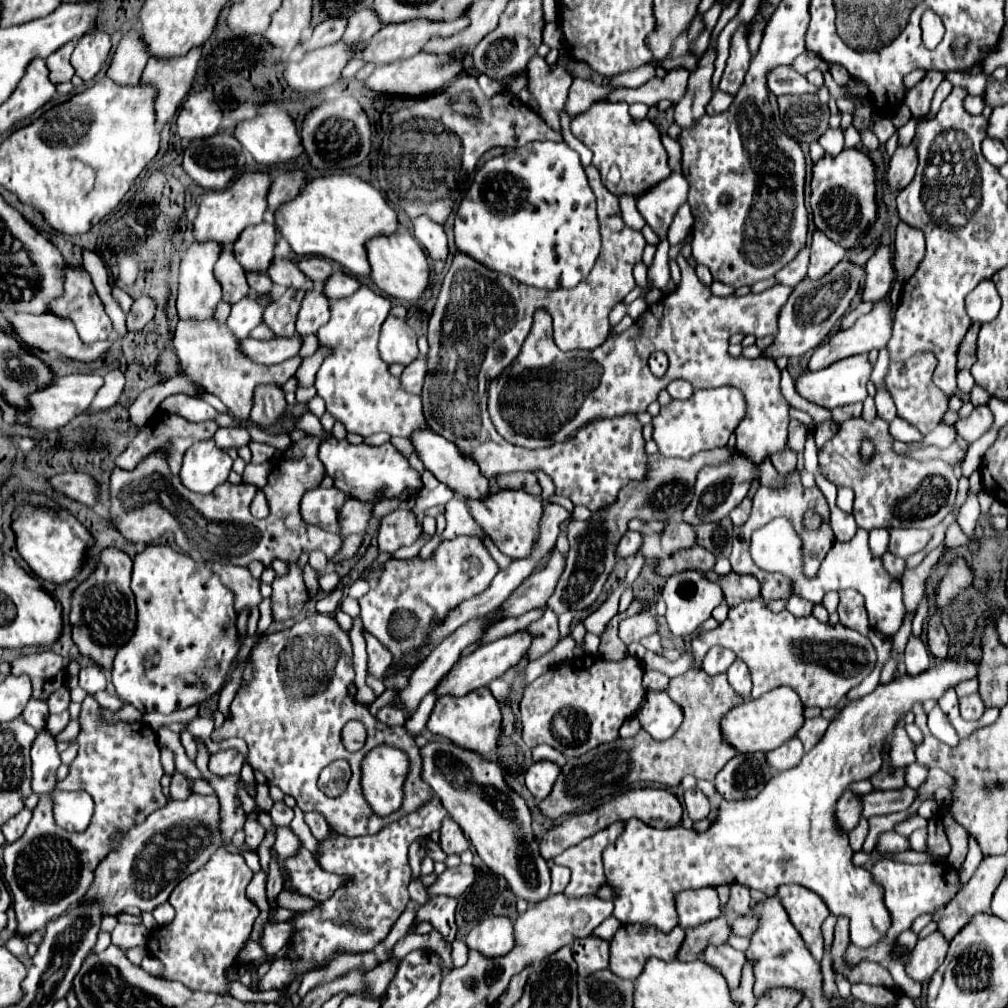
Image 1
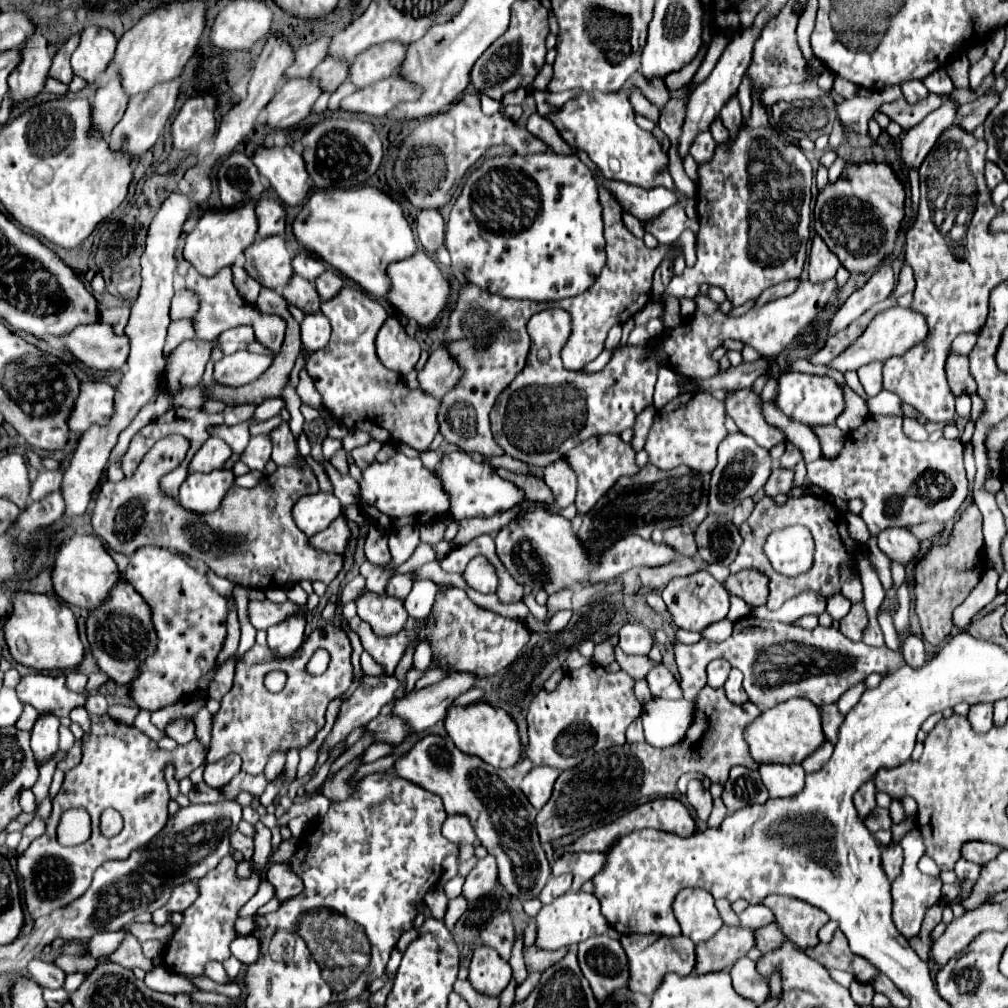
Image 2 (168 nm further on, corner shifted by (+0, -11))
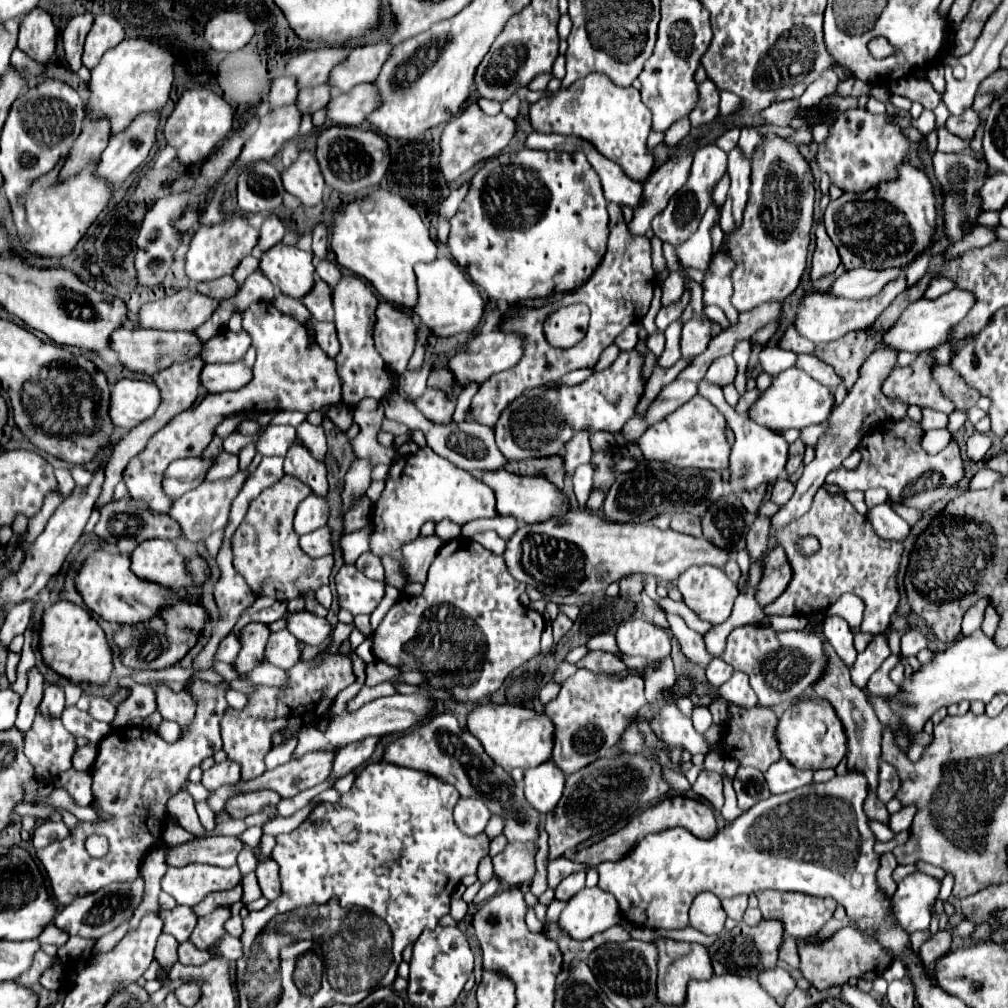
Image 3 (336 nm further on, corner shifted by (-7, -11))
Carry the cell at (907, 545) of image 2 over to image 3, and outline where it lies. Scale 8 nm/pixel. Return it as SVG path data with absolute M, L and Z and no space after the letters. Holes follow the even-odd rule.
M888 502L868 508L866 518L872 524L874 532L882 538L888 538L888 540L902 542L910 532L910 526L892 510L892 506Z

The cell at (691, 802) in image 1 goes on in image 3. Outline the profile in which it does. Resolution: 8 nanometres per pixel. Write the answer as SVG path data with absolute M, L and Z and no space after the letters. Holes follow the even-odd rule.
M702 770L700 776L698 776L698 780L696 780L696 784L692 786L692 790L698 796L706 798L716 810L722 808L724 796L722 796L722 778L720 778L720 774L710 772L710 770Z

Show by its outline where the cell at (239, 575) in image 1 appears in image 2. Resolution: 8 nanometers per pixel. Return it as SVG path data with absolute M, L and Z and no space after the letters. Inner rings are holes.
M249 600L247 606L247 614L249 614L249 622L257 628L257 630L267 630L269 626L285 620L289 614L303 610L301 606L293 604L293 602L285 602L285 604L275 604L271 600Z

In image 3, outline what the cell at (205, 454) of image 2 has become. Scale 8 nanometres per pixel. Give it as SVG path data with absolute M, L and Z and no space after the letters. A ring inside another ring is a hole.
M202 458L174 460L164 472L162 490L166 492L168 498L178 500L182 494L190 492L204 480L206 468L208 464L202 464Z

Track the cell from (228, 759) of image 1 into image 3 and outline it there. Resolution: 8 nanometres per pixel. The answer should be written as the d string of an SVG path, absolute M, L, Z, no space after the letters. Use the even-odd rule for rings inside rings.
M232 760L214 764L210 770L204 770L204 774L202 774L202 784L210 792L222 784L234 784L238 780L240 780L240 766Z

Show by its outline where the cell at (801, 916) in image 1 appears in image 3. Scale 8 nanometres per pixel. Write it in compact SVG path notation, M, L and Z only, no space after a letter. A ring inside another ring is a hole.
M762 890L756 894L764 918L778 918L794 938L810 938L832 918L836 902L832 898L810 898L810 894Z

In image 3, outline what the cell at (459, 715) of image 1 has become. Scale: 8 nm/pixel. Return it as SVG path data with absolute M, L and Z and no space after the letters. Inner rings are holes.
M486 704L478 706L468 716L468 730L482 742L486 754L502 766L506 772L514 768L534 768L550 760L554 748L554 724L544 712L534 712L530 708L512 706L512 704Z

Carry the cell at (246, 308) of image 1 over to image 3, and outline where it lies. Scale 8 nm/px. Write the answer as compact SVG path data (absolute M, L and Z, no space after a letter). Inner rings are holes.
M220 330L216 336L212 336L204 348L202 348L202 360L206 364L214 362L236 362L242 360L246 350L250 348L250 336L242 332L232 330Z

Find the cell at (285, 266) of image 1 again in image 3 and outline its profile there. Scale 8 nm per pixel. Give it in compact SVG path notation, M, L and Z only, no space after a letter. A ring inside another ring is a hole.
M316 276L316 284L310 290L310 294L306 294L304 298L304 306L312 312L314 320L324 320L324 322L332 322L334 320L334 308L332 308L332 288L326 286L326 282L322 282Z

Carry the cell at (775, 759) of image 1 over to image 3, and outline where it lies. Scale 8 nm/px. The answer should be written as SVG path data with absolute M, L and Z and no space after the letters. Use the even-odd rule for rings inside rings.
M780 758L766 770L766 782L772 794L784 794L790 790L796 790L800 786L806 786L812 782L810 770L798 770L786 762L786 758Z

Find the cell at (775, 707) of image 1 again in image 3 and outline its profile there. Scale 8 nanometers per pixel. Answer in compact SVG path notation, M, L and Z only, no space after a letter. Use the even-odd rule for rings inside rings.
M816 698L802 700L784 710L778 730L776 730L782 756L790 760L790 764L798 770L820 770L820 768L836 768L838 762L848 754L846 732L836 716L836 710L830 702L820 702Z

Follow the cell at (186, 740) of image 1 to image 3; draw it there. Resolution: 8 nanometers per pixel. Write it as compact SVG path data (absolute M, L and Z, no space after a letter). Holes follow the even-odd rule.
M164 680L154 682L154 692L156 692L156 704L158 704L158 712L162 714L162 718L166 720L174 720L180 726L188 726L194 718L194 700L190 694L176 694L168 688L168 684Z

